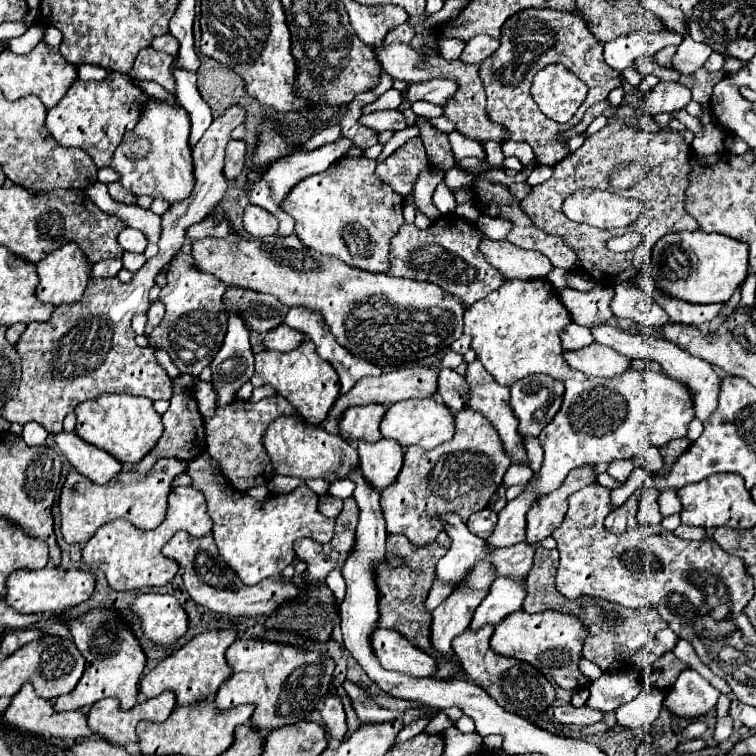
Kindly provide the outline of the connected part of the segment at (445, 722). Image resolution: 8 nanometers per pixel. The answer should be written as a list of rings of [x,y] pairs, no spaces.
[[[440,711],[434,716],[424,730],[426,734],[438,734],[448,727],[455,726],[455,723],[450,721],[446,715]]]

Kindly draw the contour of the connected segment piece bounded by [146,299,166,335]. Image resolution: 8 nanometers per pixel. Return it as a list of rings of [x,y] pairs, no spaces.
[[[156,299],[152,303],[152,307],[148,309],[148,323],[146,323],[146,335],[150,335],[154,331],[154,327],[158,327],[158,323],[162,323],[164,319],[164,313],[166,313],[166,307]]]

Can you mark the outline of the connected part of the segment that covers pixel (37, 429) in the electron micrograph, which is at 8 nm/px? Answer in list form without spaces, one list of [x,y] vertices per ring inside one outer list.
[[[26,423],[24,425],[24,433],[22,433],[22,439],[26,441],[26,445],[30,447],[38,447],[38,445],[44,445],[46,443],[46,429],[38,423]]]

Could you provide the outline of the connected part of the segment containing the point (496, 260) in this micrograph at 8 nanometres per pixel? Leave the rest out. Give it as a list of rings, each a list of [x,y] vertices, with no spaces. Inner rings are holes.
[[[484,233],[480,249],[486,261],[498,269],[504,279],[544,279],[552,271],[550,259],[542,253],[520,249],[508,241],[492,241]]]

